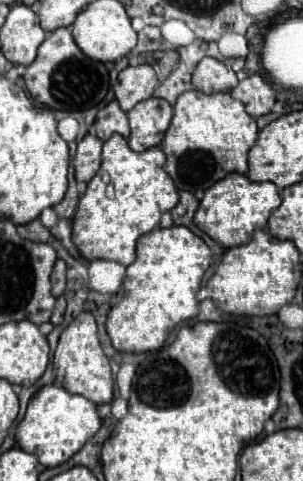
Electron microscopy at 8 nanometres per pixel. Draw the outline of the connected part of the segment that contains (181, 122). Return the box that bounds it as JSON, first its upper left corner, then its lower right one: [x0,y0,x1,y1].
[161,90,257,190]

